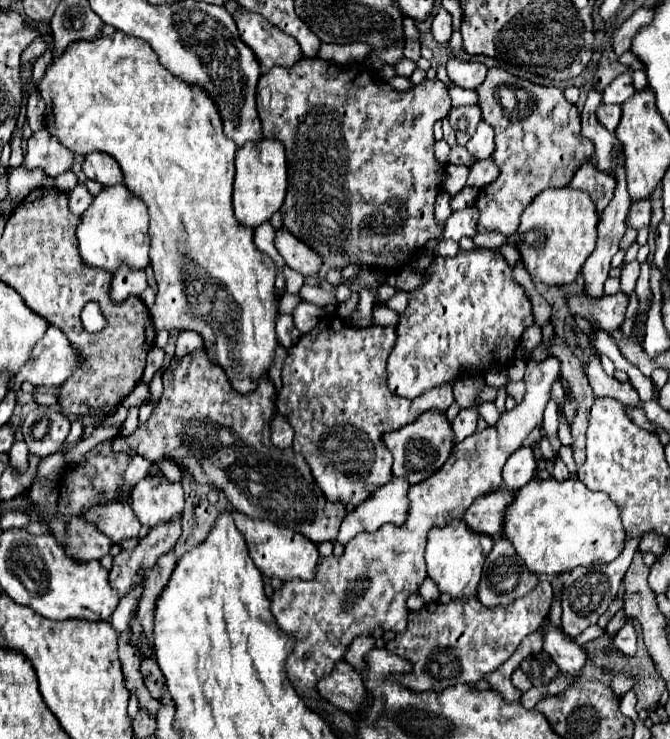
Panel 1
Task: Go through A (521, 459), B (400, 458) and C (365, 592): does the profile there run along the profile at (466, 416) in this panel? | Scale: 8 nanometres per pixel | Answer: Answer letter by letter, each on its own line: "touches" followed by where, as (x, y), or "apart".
A: apart
B: touches (452, 431)
C: touches (465, 438)

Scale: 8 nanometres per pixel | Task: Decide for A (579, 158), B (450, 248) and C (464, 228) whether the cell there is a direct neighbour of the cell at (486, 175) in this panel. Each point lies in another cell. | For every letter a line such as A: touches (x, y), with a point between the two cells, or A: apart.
A: touches (496, 178)
B: apart
C: apart

